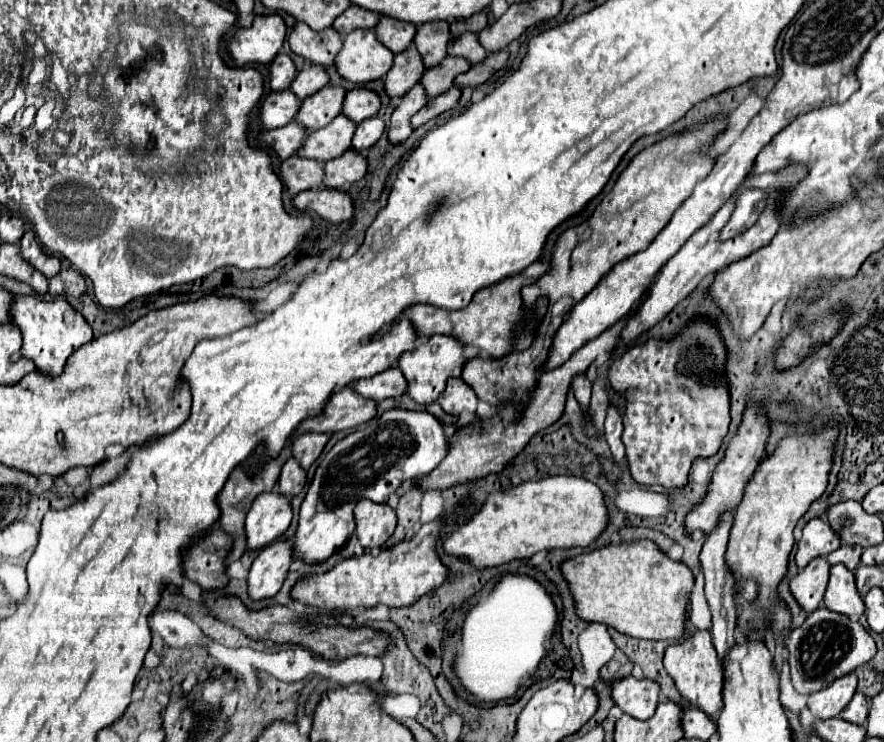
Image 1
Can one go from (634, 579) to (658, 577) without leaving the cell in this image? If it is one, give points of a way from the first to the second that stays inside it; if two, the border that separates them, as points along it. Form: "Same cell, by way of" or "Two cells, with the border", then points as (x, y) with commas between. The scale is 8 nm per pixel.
Same cell, by way of (647, 580)

